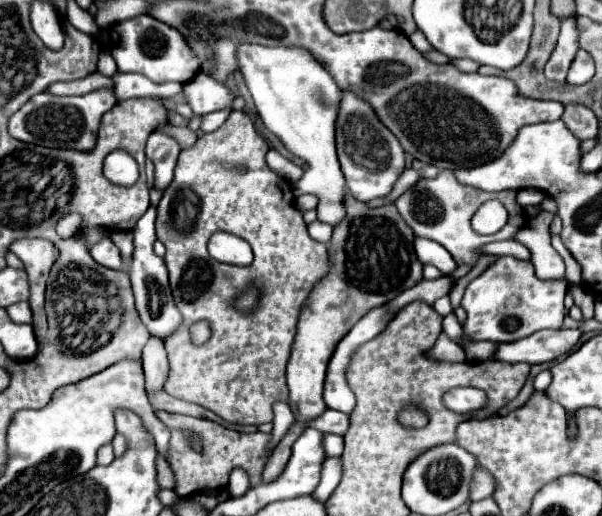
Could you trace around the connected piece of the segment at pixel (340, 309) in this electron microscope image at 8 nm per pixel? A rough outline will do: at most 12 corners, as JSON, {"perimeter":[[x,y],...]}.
{"perimeter":[[345,195],[329,271],[303,303],[287,363],[295,425],[321,415],[337,343],[373,307],[423,279],[395,205]]}

